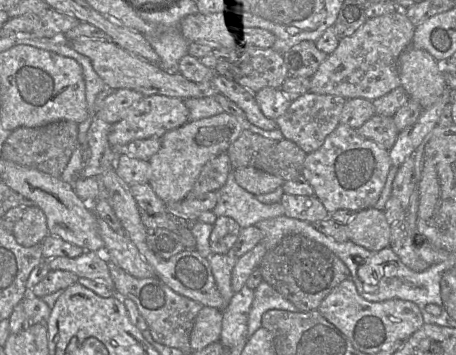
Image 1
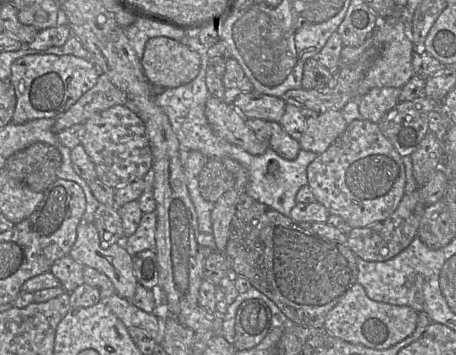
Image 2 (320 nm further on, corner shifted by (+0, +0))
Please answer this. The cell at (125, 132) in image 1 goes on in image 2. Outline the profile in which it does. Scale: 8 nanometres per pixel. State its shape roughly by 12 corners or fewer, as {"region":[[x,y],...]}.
{"region":[[125,105],[87,119],[80,144],[114,189],[151,174],[146,127]]}

